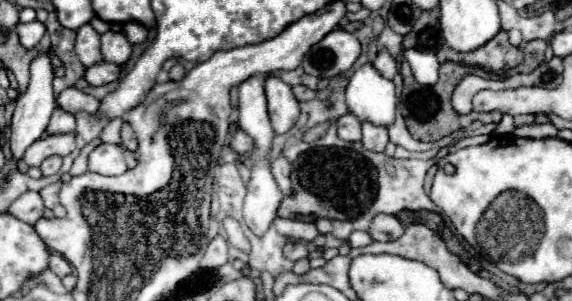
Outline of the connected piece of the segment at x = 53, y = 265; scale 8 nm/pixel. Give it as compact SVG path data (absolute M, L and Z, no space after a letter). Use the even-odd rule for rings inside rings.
M58 252L50 254L50 270L54 270L54 274L60 276L60 278L64 278L64 276L74 272L74 268L68 264L68 260L64 256L60 256Z

